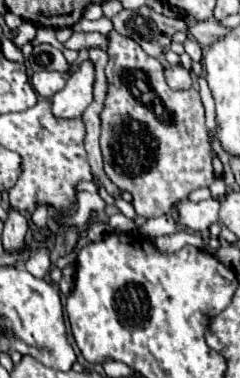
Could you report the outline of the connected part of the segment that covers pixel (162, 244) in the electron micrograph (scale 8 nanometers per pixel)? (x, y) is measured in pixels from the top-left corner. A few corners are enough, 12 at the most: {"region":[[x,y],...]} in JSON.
{"region":[[186,230],[154,240],[158,250],[171,254],[186,244],[208,250],[199,233]]}

